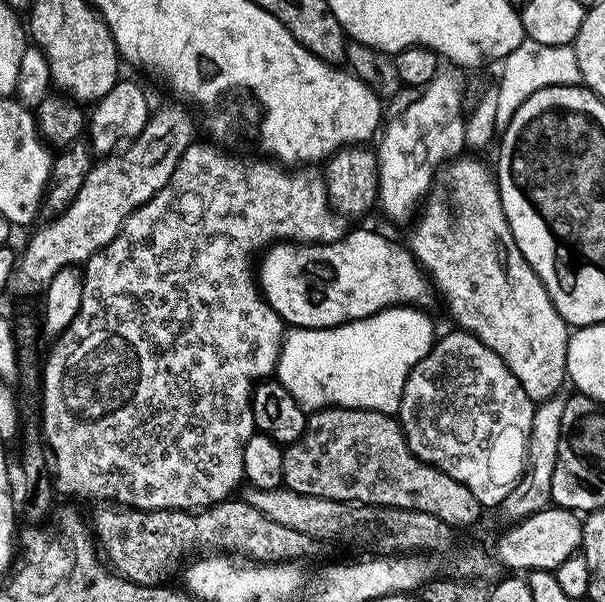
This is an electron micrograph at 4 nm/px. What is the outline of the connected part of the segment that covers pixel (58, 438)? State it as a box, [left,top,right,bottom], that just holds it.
[39,143,347,511]

